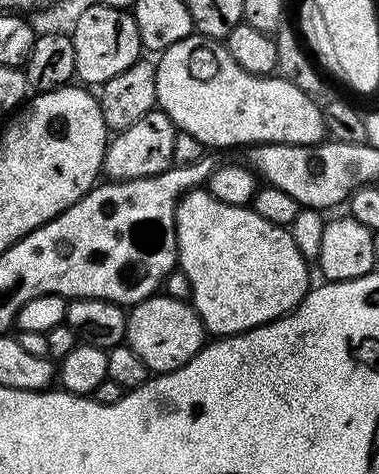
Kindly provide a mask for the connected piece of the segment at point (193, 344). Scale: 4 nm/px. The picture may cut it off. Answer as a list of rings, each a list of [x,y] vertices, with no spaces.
[[[155,296],[129,307],[125,345],[130,346],[140,360],[144,360],[147,371],[167,374],[188,364],[192,356],[201,352],[207,338],[208,331],[189,301],[173,296]]]

